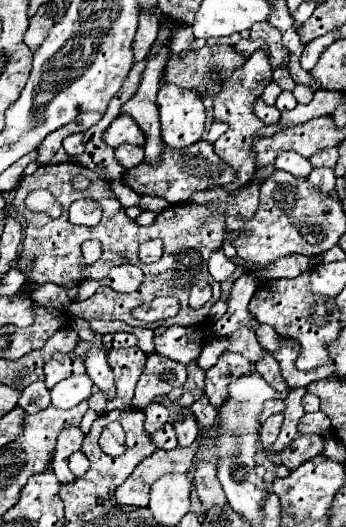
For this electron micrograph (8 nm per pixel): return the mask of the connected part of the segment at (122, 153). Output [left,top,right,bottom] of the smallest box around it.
[116,146,144,168]

